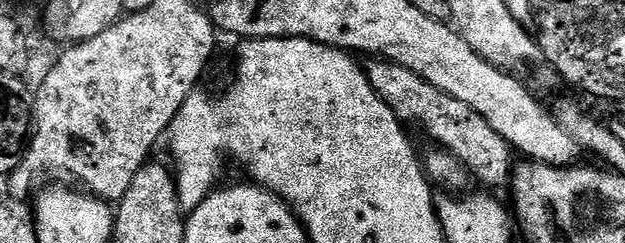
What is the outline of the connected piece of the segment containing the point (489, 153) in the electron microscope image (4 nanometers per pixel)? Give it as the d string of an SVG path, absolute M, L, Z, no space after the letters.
M371 63L374 64L367 66L365 72L372 89L376 89L378 96L403 124L411 128L419 127L434 142L431 144L437 145L441 150L451 151L466 166L467 172L473 178L475 175L486 186L483 188L494 189L490 187L502 187L505 183L507 186L511 182L516 166L515 152L508 141L504 141L504 137L500 137L500 133L496 133L496 129L492 129L492 125L488 125L484 117L480 117L480 113L476 113L476 109L468 109L464 101L456 101L456 97L436 89L436 85L424 81L424 77L412 73L412 69L404 69L399 63Z

